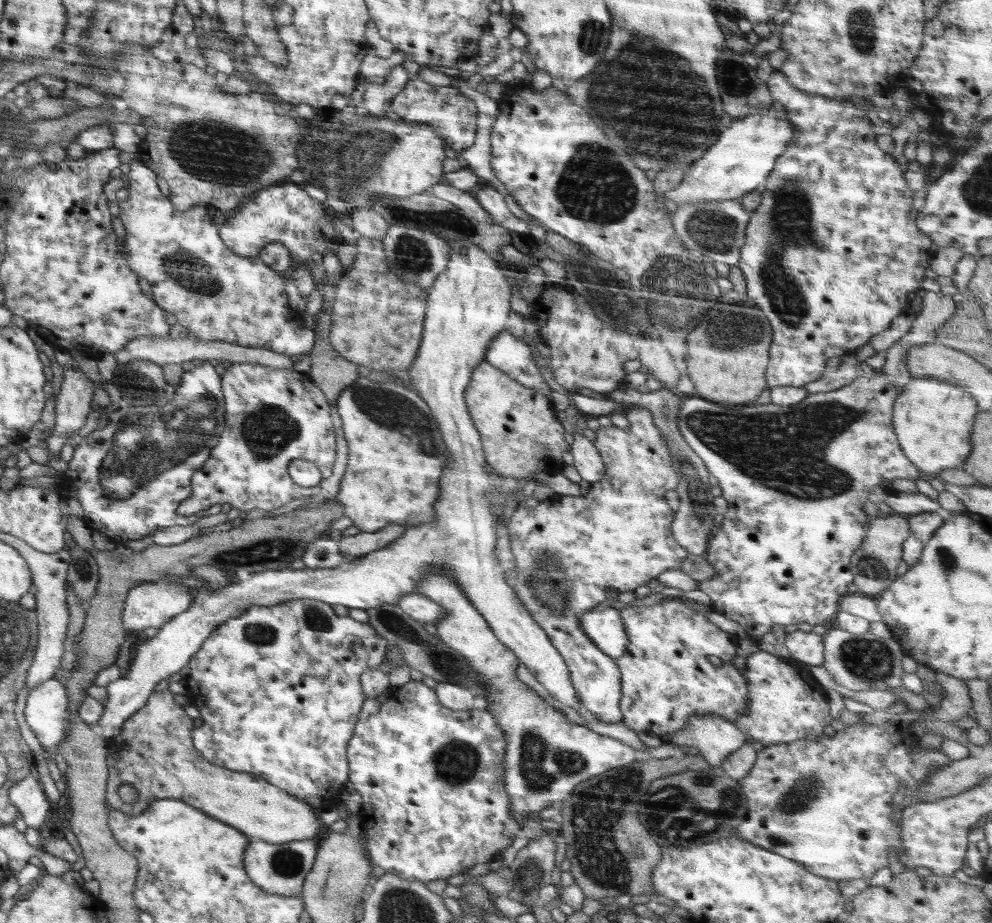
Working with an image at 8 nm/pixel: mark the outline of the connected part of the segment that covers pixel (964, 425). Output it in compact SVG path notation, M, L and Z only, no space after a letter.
M913 378L898 394L891 413L892 430L902 453L922 475L938 475L942 470L964 465L972 452L972 424L976 404L966 390L934 378Z

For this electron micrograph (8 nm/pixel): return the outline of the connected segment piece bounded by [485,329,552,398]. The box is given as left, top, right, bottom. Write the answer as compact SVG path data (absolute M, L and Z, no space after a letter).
M506 329L490 341L485 361L506 373L518 384L532 388L542 396L549 398L549 394L552 394L552 389L532 357L530 347L523 338L514 336Z

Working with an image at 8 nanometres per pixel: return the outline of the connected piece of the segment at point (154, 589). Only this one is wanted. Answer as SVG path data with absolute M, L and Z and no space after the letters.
M169 580L148 582L136 586L129 590L128 600L125 602L125 608L122 609L122 624L126 628L126 637L134 636L136 632L146 630L146 628L162 627L172 617L188 610L191 604L189 588L177 583L170 583Z

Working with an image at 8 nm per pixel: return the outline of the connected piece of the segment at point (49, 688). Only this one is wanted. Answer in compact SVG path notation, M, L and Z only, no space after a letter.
M50 678L36 685L29 690L24 708L26 724L49 756L56 753L67 732L69 696L62 683Z

